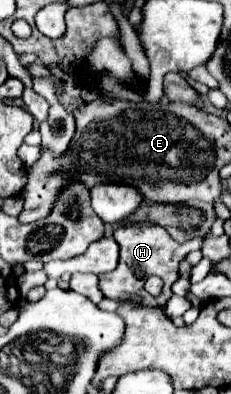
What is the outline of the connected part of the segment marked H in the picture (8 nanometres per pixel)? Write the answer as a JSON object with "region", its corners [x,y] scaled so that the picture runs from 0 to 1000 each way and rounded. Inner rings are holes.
{"region":[[[558,571],[558,576],[515,576],[498,586],[498,612],[524,627],[524,652],[515,652],[515,673],[455,698],[429,698],[429,734],[463,759],[524,759],[524,764],[602,764],[636,779],[714,779],[723,764],[740,759],[740,723],[766,713],[775,693],[775,662],[792,652],[810,652],[827,637],[870,632],[879,602],[801,612],[801,617],[758,617],[732,591],[688,576],[688,571]],[[628,693],[654,698],[688,698],[706,708],[706,744],[688,754],[654,754],[619,723],[628,723]]]}

